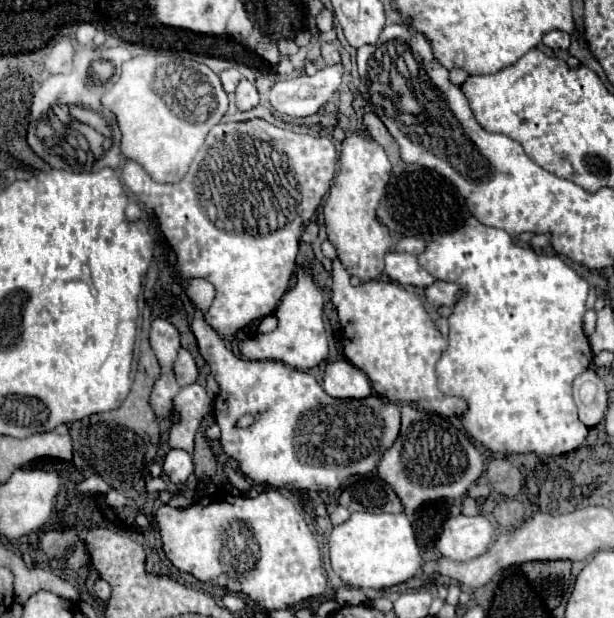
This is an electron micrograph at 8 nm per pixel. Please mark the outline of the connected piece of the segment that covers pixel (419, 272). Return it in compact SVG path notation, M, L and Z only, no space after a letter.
M389 252L385 256L385 274L401 286L427 288L435 284L435 278L417 262L413 254L407 252Z

